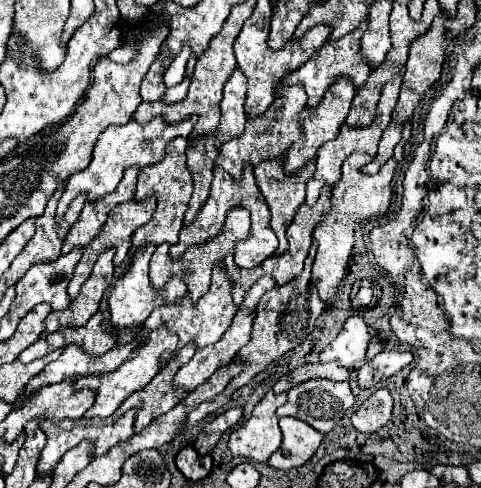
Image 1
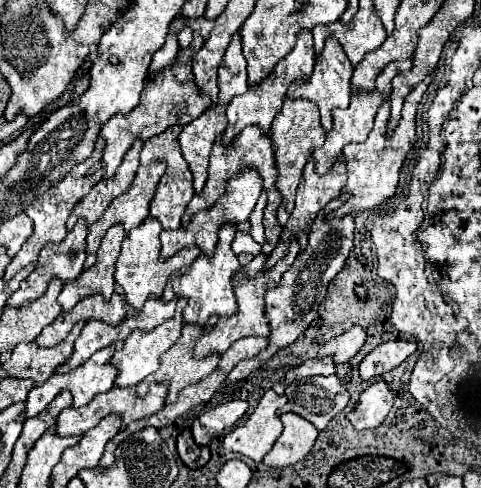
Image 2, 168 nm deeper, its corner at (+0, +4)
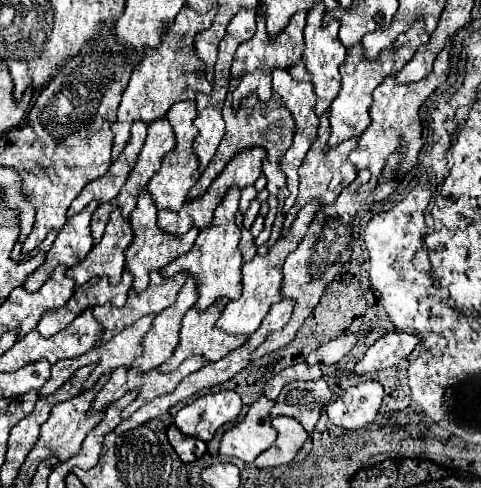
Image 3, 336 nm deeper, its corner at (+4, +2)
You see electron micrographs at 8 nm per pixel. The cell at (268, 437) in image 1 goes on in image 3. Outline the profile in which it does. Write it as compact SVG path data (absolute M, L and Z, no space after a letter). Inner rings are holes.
M260 397L254 401L246 417L230 427L220 441L220 455L238 457L244 463L252 463L262 451L276 441L276 431L270 423L270 409L274 401Z

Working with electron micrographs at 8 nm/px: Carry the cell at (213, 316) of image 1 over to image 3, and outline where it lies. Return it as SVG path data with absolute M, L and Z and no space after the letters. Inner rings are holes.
M230 187L228 195L224 195L222 203L214 211L212 223L204 231L200 231L200 235L196 237L192 251L180 255L180 259L174 259L172 263L168 263L162 269L164 277L172 277L184 269L192 277L196 277L196 281L198 281L198 303L196 303L196 307L200 311L208 309L220 297L228 297L228 299L240 297L240 291L242 291L242 283L240 283L240 279L242 279L242 273L240 273L242 255L238 249L240 229L234 223L234 213L238 211L238 201L240 201L240 187Z

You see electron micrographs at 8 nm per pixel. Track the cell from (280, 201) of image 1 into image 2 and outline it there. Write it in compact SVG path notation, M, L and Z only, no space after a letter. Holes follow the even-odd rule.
M286 99L280 115L276 115L276 119L272 123L268 137L270 137L272 147L274 147L274 161L276 161L276 169L278 169L276 191L282 195L282 203L278 209L278 223L284 227L292 209L294 209L294 195L296 195L304 165L308 163L308 157L312 155L312 151L318 149L320 145L324 145L326 131L320 125L320 115L318 115L316 105L302 101L302 99L300 101Z

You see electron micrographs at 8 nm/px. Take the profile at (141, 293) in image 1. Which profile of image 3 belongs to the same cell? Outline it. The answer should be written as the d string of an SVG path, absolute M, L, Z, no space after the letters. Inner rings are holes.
M148 189L140 191L138 197L138 205L130 215L130 225L134 229L134 241L132 245L126 249L126 267L130 269L130 273L134 275L134 289L144 291L148 287L148 273L152 269L162 269L164 265L168 265L170 261L174 261L176 257L184 255L186 251L192 249L196 235L200 233L198 227L192 227L188 233L184 233L182 237L174 237L168 235L166 231L160 231L158 227L158 219L156 219L156 205L152 203L152 197L148 195Z

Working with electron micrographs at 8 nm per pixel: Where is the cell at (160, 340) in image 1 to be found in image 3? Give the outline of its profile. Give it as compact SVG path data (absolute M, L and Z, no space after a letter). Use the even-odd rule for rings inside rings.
M188 275L184 287L178 293L176 303L156 315L152 329L148 331L148 335L142 341L144 353L140 355L140 359L136 359L136 363L134 363L136 369L150 371L150 369L160 367L162 363L166 363L172 357L172 353L180 341L182 317L190 307L194 307L196 299L198 299L196 279L192 279Z

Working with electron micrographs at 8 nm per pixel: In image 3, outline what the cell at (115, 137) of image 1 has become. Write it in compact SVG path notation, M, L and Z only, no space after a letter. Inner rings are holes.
M184 7L184 11L180 11L180 15L176 15L176 19L172 21L172 27L168 27L168 35L164 35L164 43L160 43L160 47L148 47L148 51L144 51L144 59L140 61L140 67L134 69L130 83L118 105L118 119L116 123L112 123L112 133L114 133L112 159L116 159L126 147L130 137L130 127L136 119L150 125L152 121L164 117L174 103L194 101L196 93L212 91L212 83L204 75L204 61L196 57L194 37L196 33L210 27L214 15L216 9L208 13L196 13Z

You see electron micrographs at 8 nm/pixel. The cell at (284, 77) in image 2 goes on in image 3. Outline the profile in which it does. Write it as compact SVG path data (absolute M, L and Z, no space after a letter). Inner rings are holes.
M260 7L258 13L256 13L256 35L250 39L250 41L244 41L238 51L236 51L236 61L244 61L244 71L242 71L242 81L240 85L236 87L234 91L234 107L240 105L240 101L250 95L250 93L256 93L262 101L268 101L270 95L272 95L272 83L270 83L270 75L276 67L292 67L296 59L302 57L302 51L304 51L304 37L302 37L302 31L304 31L304 25L306 25L306 13L308 11L298 11L296 15L292 15L288 27L284 27L284 31L280 31L280 35L276 35L276 39L268 39L268 33L266 33L266 23L264 23L264 9Z

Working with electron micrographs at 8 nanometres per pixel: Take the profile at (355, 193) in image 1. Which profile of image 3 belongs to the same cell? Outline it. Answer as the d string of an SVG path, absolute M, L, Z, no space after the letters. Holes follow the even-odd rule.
M454 37L448 41L448 45L440 51L434 69L428 77L424 77L422 81L416 83L398 83L396 75L388 75L388 79L384 79L384 83L380 83L380 87L376 87L374 91L374 101L370 107L370 119L372 123L368 125L368 129L358 137L358 147L350 153L350 161L356 165L356 169L370 169L372 179L364 185L364 189L374 189L378 175L382 173L386 159L402 145L400 141L404 139L406 145L406 157L402 159L400 169L406 173L410 167L416 165L418 161L418 153L422 147L422 119L420 119L420 107L422 103L448 79L450 73L450 51L452 51L452 43Z

